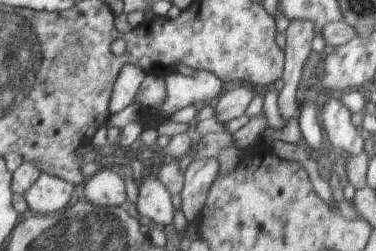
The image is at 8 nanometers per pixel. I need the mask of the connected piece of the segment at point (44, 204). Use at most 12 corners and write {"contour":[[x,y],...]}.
{"contour":[[42,173],[23,195],[34,214],[66,208],[75,186]]}

